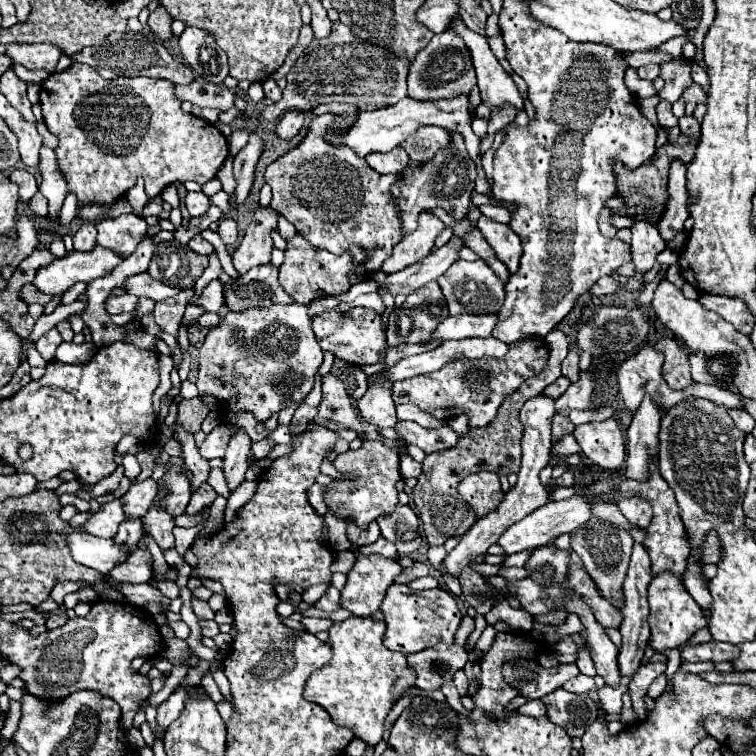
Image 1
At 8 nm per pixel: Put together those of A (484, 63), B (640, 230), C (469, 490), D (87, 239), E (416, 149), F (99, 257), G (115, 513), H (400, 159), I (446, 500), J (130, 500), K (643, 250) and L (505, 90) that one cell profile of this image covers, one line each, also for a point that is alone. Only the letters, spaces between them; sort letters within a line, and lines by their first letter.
A L
B K
C
D
E
F
G
H
I
J

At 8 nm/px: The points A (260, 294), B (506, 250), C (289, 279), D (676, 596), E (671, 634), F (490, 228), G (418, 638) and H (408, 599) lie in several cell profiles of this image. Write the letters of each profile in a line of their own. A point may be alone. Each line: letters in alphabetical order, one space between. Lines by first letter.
A
B F
C
D E
G H

